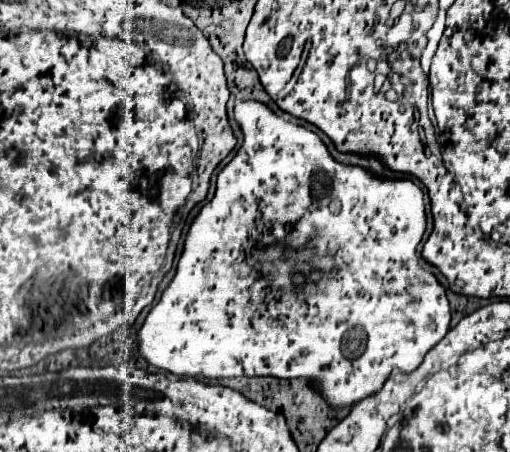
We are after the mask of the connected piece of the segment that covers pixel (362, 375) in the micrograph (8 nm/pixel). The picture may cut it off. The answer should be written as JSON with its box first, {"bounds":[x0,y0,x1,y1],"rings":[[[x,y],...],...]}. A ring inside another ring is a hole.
{"bounds":[138,101,450,407],"rings":[[[242,101],[242,103],[238,103],[236,109],[234,109],[234,117],[236,117],[236,121],[242,127],[244,145],[238,151],[238,155],[220,171],[218,181],[216,181],[216,195],[214,195],[214,199],[208,205],[204,205],[202,211],[200,211],[200,215],[194,219],[192,227],[188,231],[186,243],[184,243],[184,253],[182,253],[182,257],[178,261],[176,277],[166,287],[166,291],[162,293],[160,303],[148,313],[144,325],[138,331],[140,353],[146,357],[146,361],[150,365],[154,365],[158,369],[164,369],[164,371],[170,371],[172,375],[180,375],[180,377],[204,377],[204,379],[264,377],[264,375],[280,377],[280,379],[310,377],[312,383],[314,383],[314,387],[324,395],[324,399],[332,407],[336,407],[336,405],[338,407],[346,407],[346,405],[358,403],[358,401],[370,397],[372,393],[380,391],[384,379],[388,379],[388,375],[392,373],[392,369],[400,369],[400,371],[406,371],[406,373],[414,371],[422,363],[424,355],[436,343],[440,343],[444,339],[444,335],[448,333],[448,327],[450,327],[450,305],[448,305],[448,299],[446,299],[446,291],[436,281],[435,274],[431,270],[429,271],[422,267],[420,258],[418,258],[418,243],[422,241],[422,235],[424,235],[424,229],[426,229],[422,191],[412,181],[404,181],[404,179],[396,179],[396,181],[378,179],[372,173],[364,171],[362,167],[348,167],[348,165],[336,163],[330,157],[330,153],[326,151],[326,145],[320,141],[320,137],[316,133],[308,131],[306,127],[300,127],[300,125],[294,125],[290,121],[284,121],[282,117],[274,115],[266,105],[262,105],[258,101]],[[308,244],[312,244],[317,248],[323,248],[325,251],[327,250],[326,248],[328,248],[328,251],[331,251],[331,248],[336,248],[334,249],[336,263],[332,267],[332,279],[324,271],[318,271],[314,275],[304,275],[298,283],[294,283],[291,276],[287,276],[287,259],[283,257],[284,249],[304,248],[304,245]],[[266,246],[271,246],[271,254],[274,254],[274,259],[271,262],[278,267],[278,271],[274,271],[274,279],[272,281],[268,281],[262,275],[259,261],[254,259],[256,249]]]}

